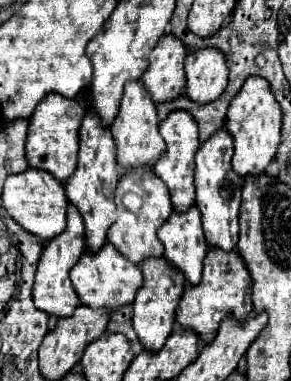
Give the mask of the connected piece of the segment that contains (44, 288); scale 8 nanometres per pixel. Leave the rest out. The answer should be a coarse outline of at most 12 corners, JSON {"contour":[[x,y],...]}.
{"contour":[[69,206],[65,232],[45,244],[37,310],[67,318],[79,306],[69,272],[85,252],[83,220]]}

